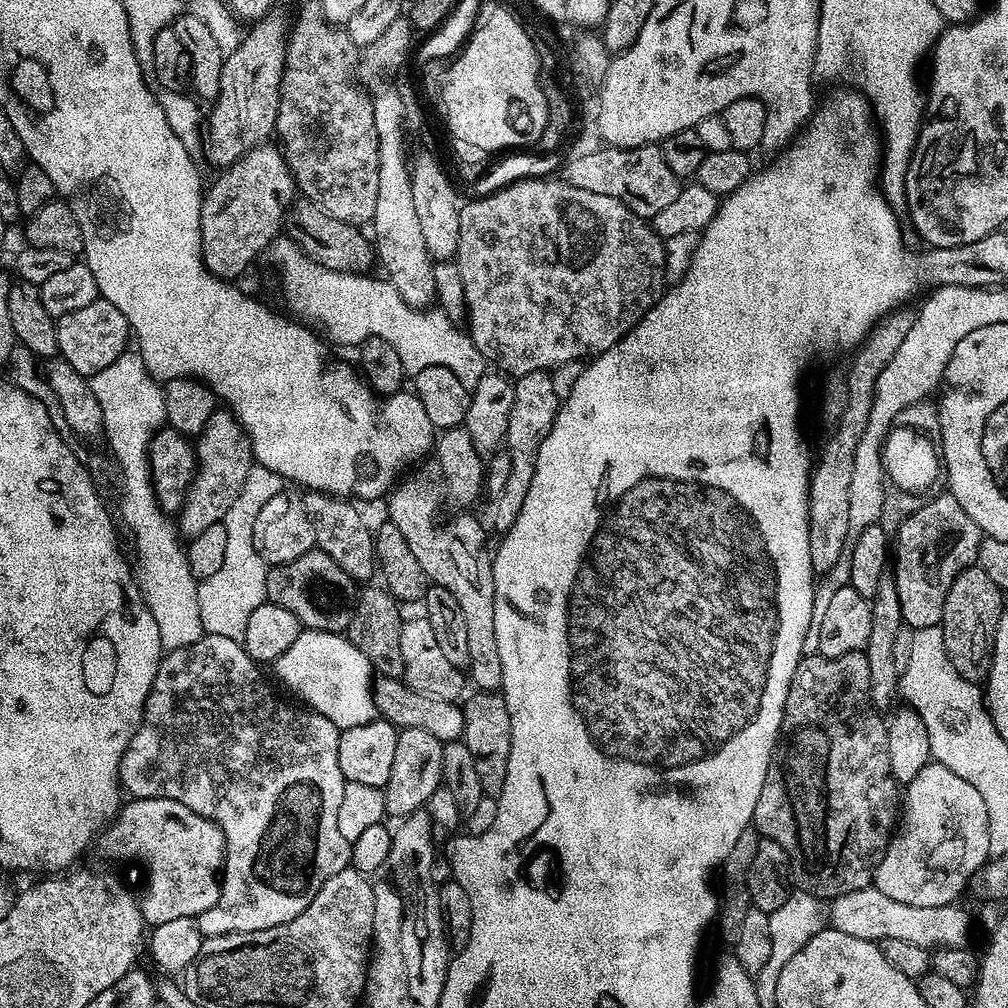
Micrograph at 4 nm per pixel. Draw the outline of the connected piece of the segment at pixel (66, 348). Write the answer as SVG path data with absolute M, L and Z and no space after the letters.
M102 298L90 303L90 306L80 307L68 314L62 314L56 320L58 334L59 359L70 362L78 374L91 378L98 370L106 370L114 358L118 358L129 347L130 329L126 314L114 306L114 302L106 302Z

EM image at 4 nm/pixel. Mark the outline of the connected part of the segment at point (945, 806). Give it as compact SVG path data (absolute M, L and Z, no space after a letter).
M929 762L926 766L922 766L922 770L918 770L918 774L906 785L902 792L902 811L898 816L898 827L892 833L892 839L888 842L888 849L884 851L882 862L876 871L876 879L874 887L882 890L882 894L886 894L886 898L894 898L894 902L906 902L906 906L946 906L947 904L955 904L961 898L960 891L969 887L972 875L983 864L987 864L990 857L990 830L988 829L988 819L986 818L986 805L982 803L982 798L978 794L978 790L974 790L974 786L970 786L970 782L966 782L963 778L958 778L958 774L954 774L954 770L946 770L946 766L935 762Z

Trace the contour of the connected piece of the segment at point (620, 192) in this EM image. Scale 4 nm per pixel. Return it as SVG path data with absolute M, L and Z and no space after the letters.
M643 144L637 148L613 148L600 146L597 152L584 152L573 160L565 159L562 164L562 178L578 190L591 190L594 194L606 194L618 198L634 214L651 218L658 210L674 202L682 187L681 177L666 166L660 144Z

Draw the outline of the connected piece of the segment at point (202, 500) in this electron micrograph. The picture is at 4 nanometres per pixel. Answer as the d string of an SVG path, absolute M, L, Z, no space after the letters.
M227 410L210 414L210 422L206 422L199 436L195 437L194 447L196 473L192 475L192 484L178 513L179 535L188 542L198 538L208 526L223 521L226 510L230 510L238 499L242 482L246 482L246 474L250 474L254 463L244 427L236 421L234 413Z

